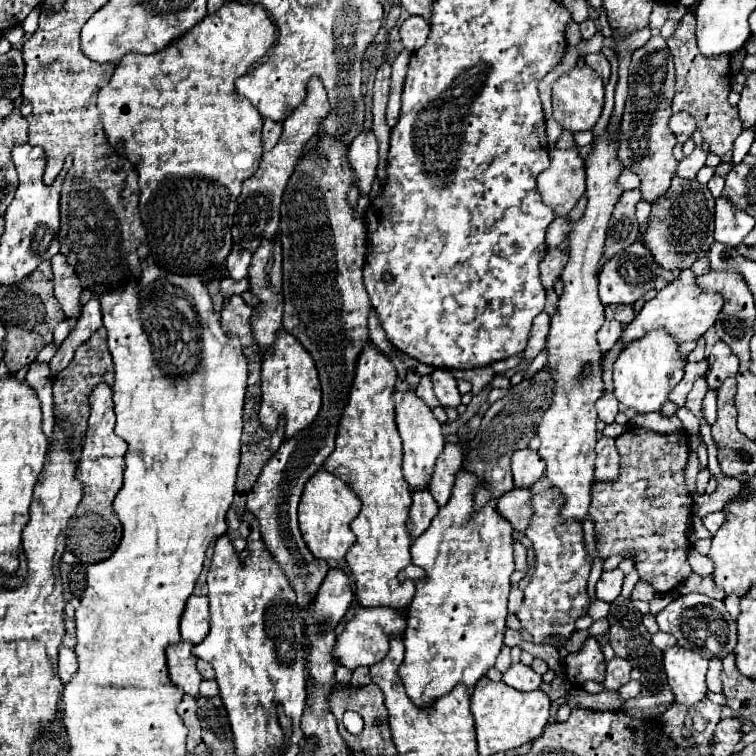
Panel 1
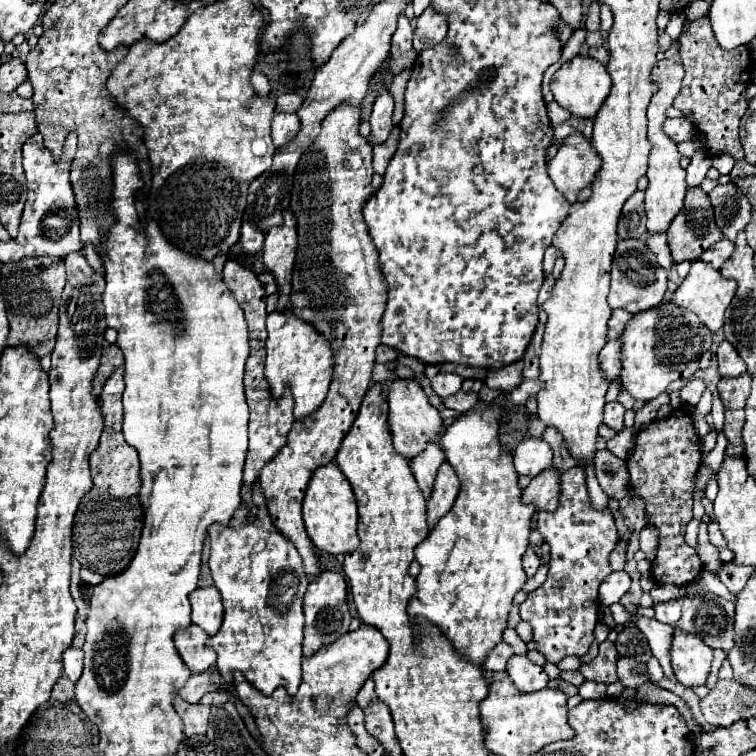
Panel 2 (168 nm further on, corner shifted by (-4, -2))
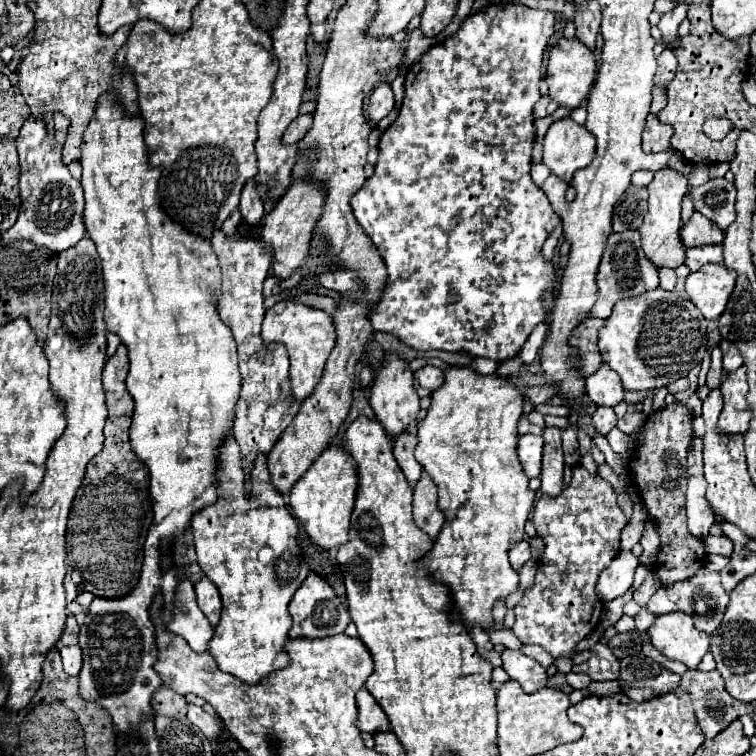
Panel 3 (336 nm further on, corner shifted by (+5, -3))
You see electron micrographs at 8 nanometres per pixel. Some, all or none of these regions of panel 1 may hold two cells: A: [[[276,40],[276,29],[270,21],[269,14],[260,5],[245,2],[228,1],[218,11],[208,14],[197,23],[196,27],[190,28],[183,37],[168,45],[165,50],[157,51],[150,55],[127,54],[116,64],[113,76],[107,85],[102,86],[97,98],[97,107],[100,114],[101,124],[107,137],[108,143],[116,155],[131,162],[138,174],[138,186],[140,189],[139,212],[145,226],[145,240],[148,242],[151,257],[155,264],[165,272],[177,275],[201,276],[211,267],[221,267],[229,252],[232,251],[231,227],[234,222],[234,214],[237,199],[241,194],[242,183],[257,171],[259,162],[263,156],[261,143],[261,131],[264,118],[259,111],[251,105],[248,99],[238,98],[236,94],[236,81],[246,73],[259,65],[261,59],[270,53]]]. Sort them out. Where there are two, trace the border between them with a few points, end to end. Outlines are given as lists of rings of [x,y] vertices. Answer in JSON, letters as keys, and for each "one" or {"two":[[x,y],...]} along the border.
{"A":"one"}

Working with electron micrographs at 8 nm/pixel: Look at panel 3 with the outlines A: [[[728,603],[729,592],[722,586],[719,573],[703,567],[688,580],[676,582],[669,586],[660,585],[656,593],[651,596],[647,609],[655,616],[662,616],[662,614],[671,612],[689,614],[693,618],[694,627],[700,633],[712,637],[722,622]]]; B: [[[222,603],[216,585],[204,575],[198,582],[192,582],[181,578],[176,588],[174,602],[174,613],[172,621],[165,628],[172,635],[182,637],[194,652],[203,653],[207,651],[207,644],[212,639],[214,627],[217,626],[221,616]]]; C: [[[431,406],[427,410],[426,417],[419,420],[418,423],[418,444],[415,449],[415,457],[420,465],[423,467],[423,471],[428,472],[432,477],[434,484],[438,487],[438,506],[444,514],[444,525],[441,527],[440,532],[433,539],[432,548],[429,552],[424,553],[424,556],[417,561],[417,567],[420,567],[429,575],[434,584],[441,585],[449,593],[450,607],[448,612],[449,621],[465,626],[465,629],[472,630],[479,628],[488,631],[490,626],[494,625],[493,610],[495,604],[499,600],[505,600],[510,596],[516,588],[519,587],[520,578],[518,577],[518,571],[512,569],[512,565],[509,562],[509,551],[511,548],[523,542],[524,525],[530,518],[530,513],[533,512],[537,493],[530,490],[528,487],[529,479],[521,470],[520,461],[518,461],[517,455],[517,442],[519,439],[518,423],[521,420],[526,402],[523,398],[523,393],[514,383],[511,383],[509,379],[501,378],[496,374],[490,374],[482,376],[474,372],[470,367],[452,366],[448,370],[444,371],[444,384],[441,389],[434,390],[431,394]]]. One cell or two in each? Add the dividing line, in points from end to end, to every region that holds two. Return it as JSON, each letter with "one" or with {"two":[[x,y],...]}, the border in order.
{"A":"one","B":{"two":[[194,585],[193,591],[195,593],[196,605],[213,627]]},"C":"one"}

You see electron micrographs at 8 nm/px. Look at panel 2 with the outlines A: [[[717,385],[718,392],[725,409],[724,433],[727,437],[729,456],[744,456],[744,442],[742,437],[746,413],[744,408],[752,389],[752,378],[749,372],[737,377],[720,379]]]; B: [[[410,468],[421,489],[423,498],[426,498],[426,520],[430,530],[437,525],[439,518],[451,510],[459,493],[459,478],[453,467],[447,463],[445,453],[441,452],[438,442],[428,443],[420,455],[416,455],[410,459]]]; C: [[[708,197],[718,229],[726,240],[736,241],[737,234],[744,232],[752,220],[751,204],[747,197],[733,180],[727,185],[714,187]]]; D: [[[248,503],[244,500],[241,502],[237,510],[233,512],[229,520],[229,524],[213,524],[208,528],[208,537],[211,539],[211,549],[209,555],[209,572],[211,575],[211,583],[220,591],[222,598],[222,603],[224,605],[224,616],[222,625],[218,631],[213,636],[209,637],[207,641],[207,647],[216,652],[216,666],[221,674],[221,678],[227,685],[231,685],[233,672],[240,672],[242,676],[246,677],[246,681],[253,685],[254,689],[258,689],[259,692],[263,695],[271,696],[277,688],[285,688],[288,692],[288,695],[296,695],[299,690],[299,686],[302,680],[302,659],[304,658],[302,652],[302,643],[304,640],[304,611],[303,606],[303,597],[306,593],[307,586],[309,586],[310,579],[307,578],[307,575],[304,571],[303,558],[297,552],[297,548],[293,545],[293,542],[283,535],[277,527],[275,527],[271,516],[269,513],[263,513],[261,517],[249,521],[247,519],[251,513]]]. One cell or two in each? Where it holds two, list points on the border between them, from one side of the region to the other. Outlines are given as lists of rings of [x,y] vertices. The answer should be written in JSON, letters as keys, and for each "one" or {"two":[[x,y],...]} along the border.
{"A":"one","B":{"two":[[445,459],[436,471],[432,489],[427,499]]},"C":"one","D":"one"}

